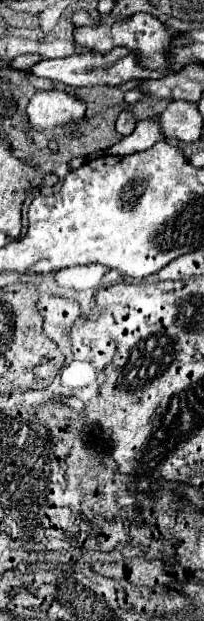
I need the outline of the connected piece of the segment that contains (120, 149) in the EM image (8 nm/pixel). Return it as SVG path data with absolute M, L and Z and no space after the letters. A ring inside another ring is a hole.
M147 118L143 122L137 122L137 128L133 130L133 134L129 134L123 140L119 140L117 144L109 146L105 152L107 154L135 154L135 152L141 152L141 150L149 148L151 144L159 142L161 138L163 136L161 136L157 118Z

